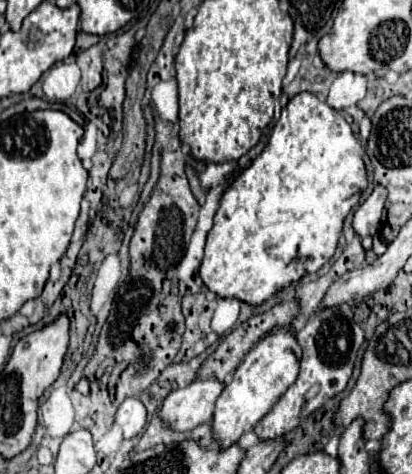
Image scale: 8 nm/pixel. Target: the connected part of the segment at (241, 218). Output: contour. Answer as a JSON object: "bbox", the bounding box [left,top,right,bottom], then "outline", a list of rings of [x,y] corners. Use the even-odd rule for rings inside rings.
{"bbox":[200,93,368,305],"outline":[[[298,93],[298,95],[294,95],[290,99],[290,103],[286,105],[286,111],[281,113],[279,120],[275,122],[270,141],[264,147],[264,151],[230,183],[230,187],[226,189],[226,193],[220,199],[220,207],[218,207],[218,211],[214,215],[214,227],[208,233],[206,251],[204,251],[204,259],[202,259],[202,265],[200,265],[200,277],[202,277],[204,285],[212,293],[216,293],[218,297],[236,297],[236,299],[240,299],[244,303],[260,305],[260,303],[268,301],[274,293],[278,293],[282,287],[286,287],[290,283],[296,283],[300,277],[304,277],[308,273],[318,271],[334,255],[334,249],[336,249],[340,233],[342,233],[342,223],[344,223],[346,215],[360,203],[360,197],[362,197],[364,189],[368,187],[366,169],[364,169],[364,161],[362,161],[364,153],[365,150],[358,143],[358,139],[354,137],[350,125],[346,123],[346,119],[344,119],[344,115],[340,111],[336,111],[330,105],[326,105],[324,101],[320,101],[314,93]]]}

